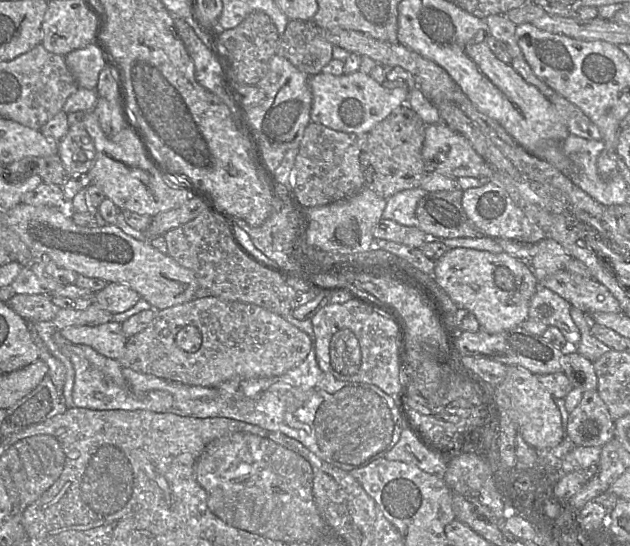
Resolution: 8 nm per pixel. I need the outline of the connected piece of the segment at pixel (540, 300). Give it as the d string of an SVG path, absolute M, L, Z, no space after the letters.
M539 286L531 298L528 318L557 327L570 348L580 342L580 332L570 315L571 305L549 288Z

